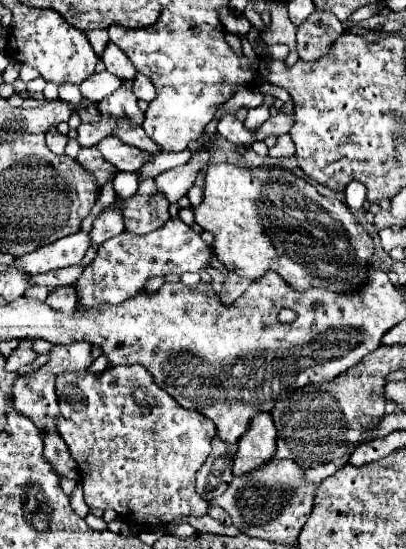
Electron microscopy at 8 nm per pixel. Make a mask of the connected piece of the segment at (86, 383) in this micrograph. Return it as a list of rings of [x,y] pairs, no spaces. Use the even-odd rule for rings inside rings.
[[[142,365],[112,367],[100,375],[88,371],[60,373],[56,377],[56,394],[60,409],[58,433],[66,441],[74,461],[80,465],[80,481],[88,507],[114,509],[118,515],[124,515],[122,519],[126,521],[152,527],[164,527],[166,523],[188,515],[204,517],[208,513],[208,501],[196,493],[196,471],[210,455],[216,427],[198,411],[180,407],[152,381]]]

